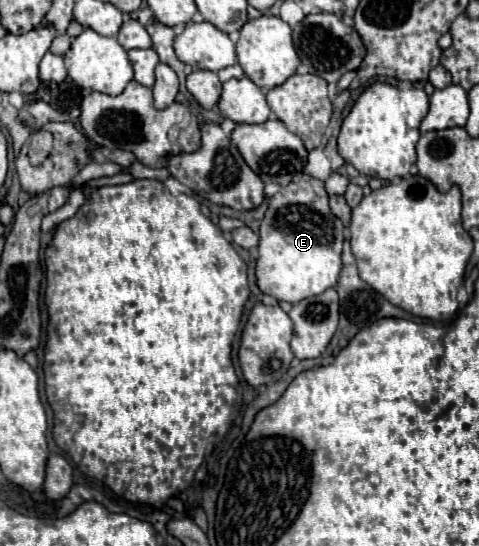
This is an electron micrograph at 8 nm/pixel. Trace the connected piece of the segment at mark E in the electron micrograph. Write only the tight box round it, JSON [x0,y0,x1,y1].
[256,174,344,304]

